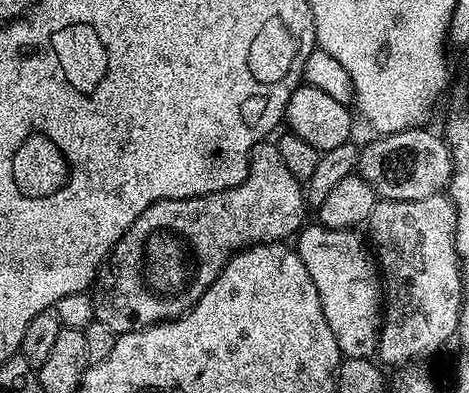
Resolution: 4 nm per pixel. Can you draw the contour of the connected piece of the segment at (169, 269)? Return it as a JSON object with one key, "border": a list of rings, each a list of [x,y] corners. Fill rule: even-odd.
{"border":[[[272,140],[259,142],[252,150],[252,159],[248,162],[248,175],[246,180],[242,180],[242,184],[222,192],[204,194],[200,198],[161,198],[160,201],[150,204],[150,208],[146,208],[146,212],[142,212],[142,216],[138,216],[138,220],[134,220],[134,224],[130,224],[130,228],[122,236],[122,240],[118,240],[118,244],[112,249],[112,253],[104,261],[104,265],[100,267],[100,273],[97,274],[96,281],[91,287],[90,293],[96,313],[95,321],[106,324],[106,328],[110,328],[119,336],[128,334],[131,330],[145,330],[146,327],[156,326],[160,322],[171,322],[173,318],[187,314],[195,306],[196,301],[210,288],[210,284],[214,284],[214,280],[224,270],[225,262],[233,254],[244,249],[245,246],[254,246],[258,242],[284,242],[292,233],[293,237],[305,225],[304,210],[306,211],[305,187],[296,179],[294,172],[290,172],[290,168],[286,168],[286,163],[282,161],[276,142]]]}

